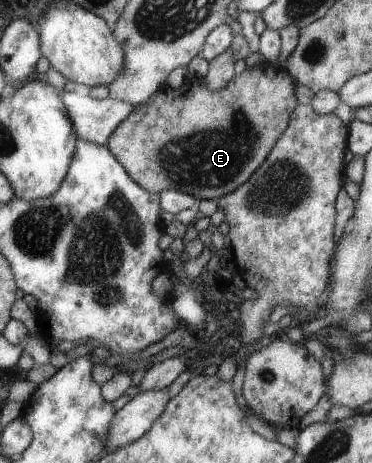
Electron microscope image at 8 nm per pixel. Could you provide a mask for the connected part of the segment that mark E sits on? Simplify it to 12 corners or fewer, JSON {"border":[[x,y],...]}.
{"border":[[271,63],[157,90],[106,146],[146,190],[218,200],[297,108]]}

